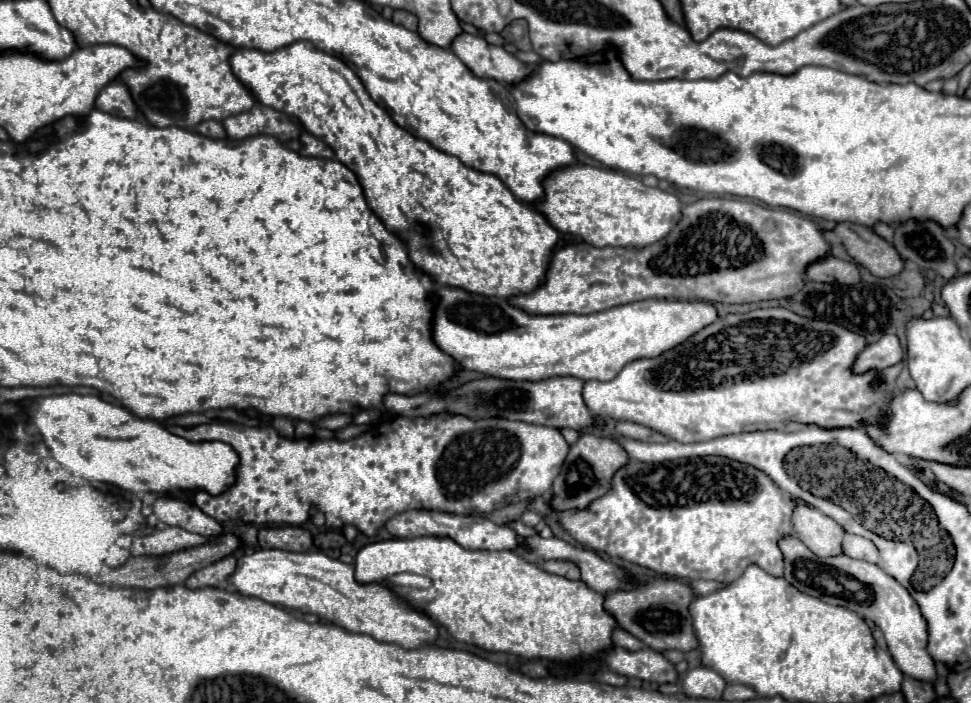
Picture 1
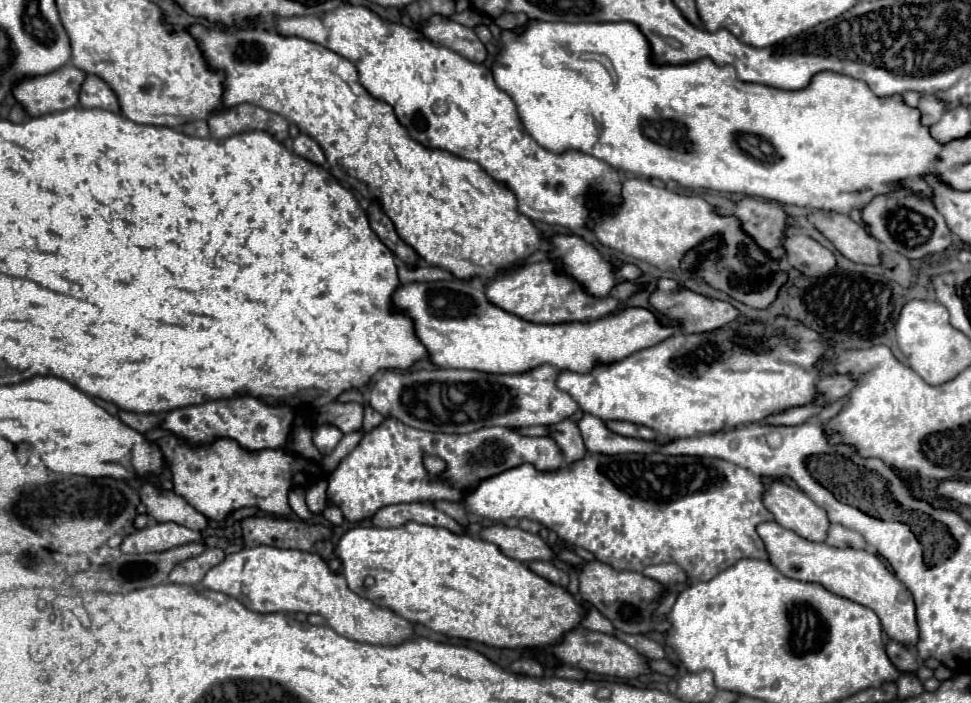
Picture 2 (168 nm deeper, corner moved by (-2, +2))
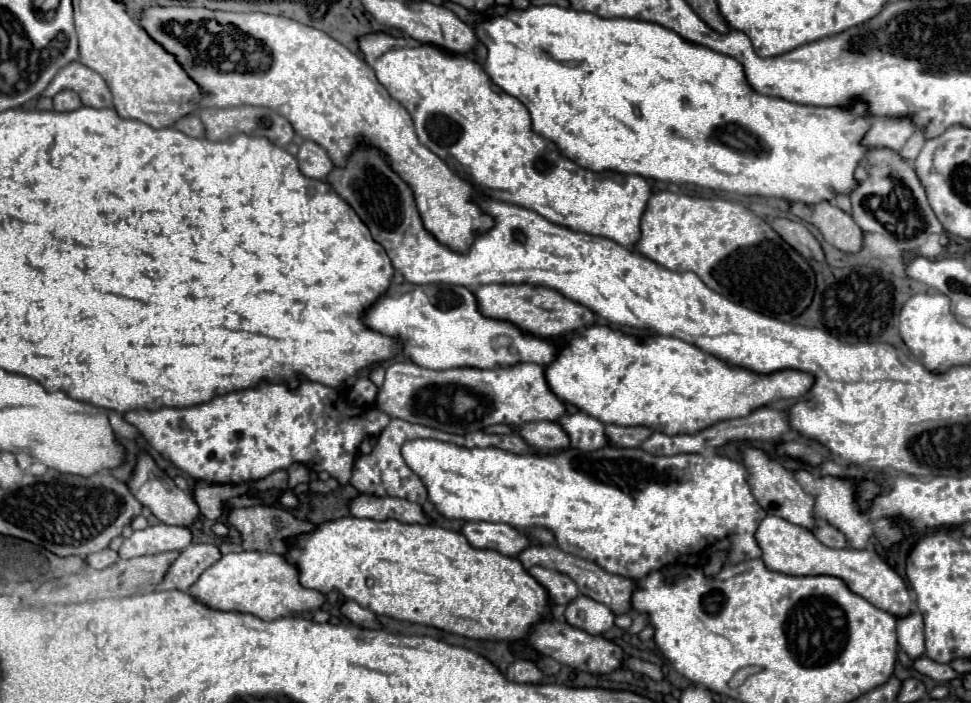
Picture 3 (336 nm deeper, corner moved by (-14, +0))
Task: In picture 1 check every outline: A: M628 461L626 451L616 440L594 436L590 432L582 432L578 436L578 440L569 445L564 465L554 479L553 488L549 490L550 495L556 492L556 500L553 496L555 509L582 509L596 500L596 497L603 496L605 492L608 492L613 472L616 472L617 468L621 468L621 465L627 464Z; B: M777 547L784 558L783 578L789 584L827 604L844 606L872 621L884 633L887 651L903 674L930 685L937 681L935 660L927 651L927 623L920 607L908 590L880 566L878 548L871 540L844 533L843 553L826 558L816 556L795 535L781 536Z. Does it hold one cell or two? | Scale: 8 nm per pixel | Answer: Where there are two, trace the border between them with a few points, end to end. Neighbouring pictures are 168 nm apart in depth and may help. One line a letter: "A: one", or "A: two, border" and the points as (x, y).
A: one
B: two, border (843, 553), (854, 558), (866, 559), (879, 565)

